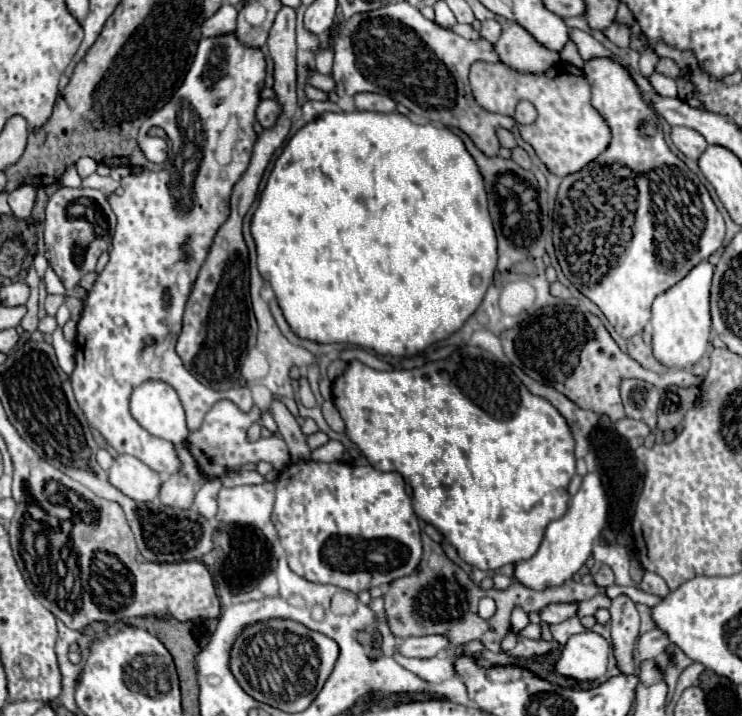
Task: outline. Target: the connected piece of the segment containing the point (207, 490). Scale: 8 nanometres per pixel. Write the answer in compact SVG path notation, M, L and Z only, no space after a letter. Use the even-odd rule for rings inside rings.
M209 478L203 488L195 494L197 510L207 518L213 520L217 514L217 494L221 490L221 478Z

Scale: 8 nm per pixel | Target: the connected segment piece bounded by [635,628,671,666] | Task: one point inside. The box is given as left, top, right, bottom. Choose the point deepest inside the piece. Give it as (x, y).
(653, 644)

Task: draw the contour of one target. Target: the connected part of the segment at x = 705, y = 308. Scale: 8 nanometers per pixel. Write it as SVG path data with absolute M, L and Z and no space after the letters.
M703 260L689 274L673 284L669 290L659 294L653 302L653 354L661 364L667 366L689 366L695 364L709 346L711 336L711 312L709 312L709 288L711 288L713 264Z

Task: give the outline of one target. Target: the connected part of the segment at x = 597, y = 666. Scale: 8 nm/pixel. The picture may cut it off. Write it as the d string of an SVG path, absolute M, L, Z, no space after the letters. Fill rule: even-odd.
M593 630L573 634L569 636L555 668L561 676L575 680L601 680L607 672L609 650L609 642Z

